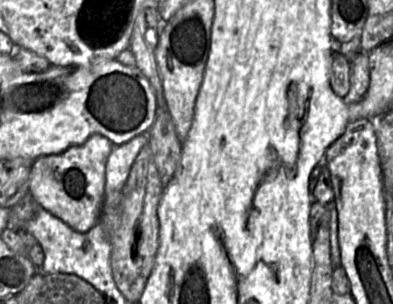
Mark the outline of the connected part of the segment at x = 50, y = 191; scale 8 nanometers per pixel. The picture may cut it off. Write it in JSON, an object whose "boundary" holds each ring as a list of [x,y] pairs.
{"boundary":[[[100,134],[62,153],[41,156],[33,162],[28,192],[38,204],[76,232],[85,233],[100,220],[105,195],[105,169],[113,143]]]}

